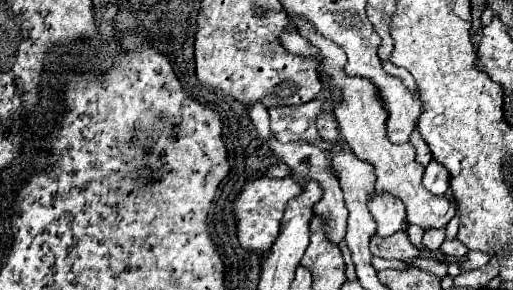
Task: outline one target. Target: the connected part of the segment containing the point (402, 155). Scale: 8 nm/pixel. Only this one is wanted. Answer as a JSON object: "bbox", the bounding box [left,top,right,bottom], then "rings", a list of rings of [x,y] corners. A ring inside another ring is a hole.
{"bbox":[297,19,457,229],"rings":[[[297,19],[297,27],[301,27],[301,35],[305,35],[309,43],[313,43],[321,51],[321,57],[325,57],[323,71],[329,77],[333,77],[333,87],[337,87],[337,91],[341,91],[341,97],[343,97],[341,103],[337,103],[339,131],[343,139],[349,143],[349,147],[353,149],[353,153],[359,159],[365,159],[367,163],[373,165],[373,171],[377,177],[375,189],[379,193],[389,193],[393,197],[399,197],[407,207],[407,213],[409,213],[407,221],[411,225],[419,225],[421,229],[445,229],[447,223],[455,217],[457,203],[453,199],[445,199],[445,195],[433,195],[421,185],[423,165],[415,161],[413,145],[389,143],[385,135],[385,119],[389,115],[385,115],[385,107],[381,107],[381,99],[377,99],[377,89],[373,87],[373,83],[361,77],[347,77],[345,53],[341,51],[341,47],[337,47],[337,43],[329,43],[329,39],[325,39],[323,35],[317,35],[317,31],[313,31],[313,27],[305,23],[305,19]]]}

